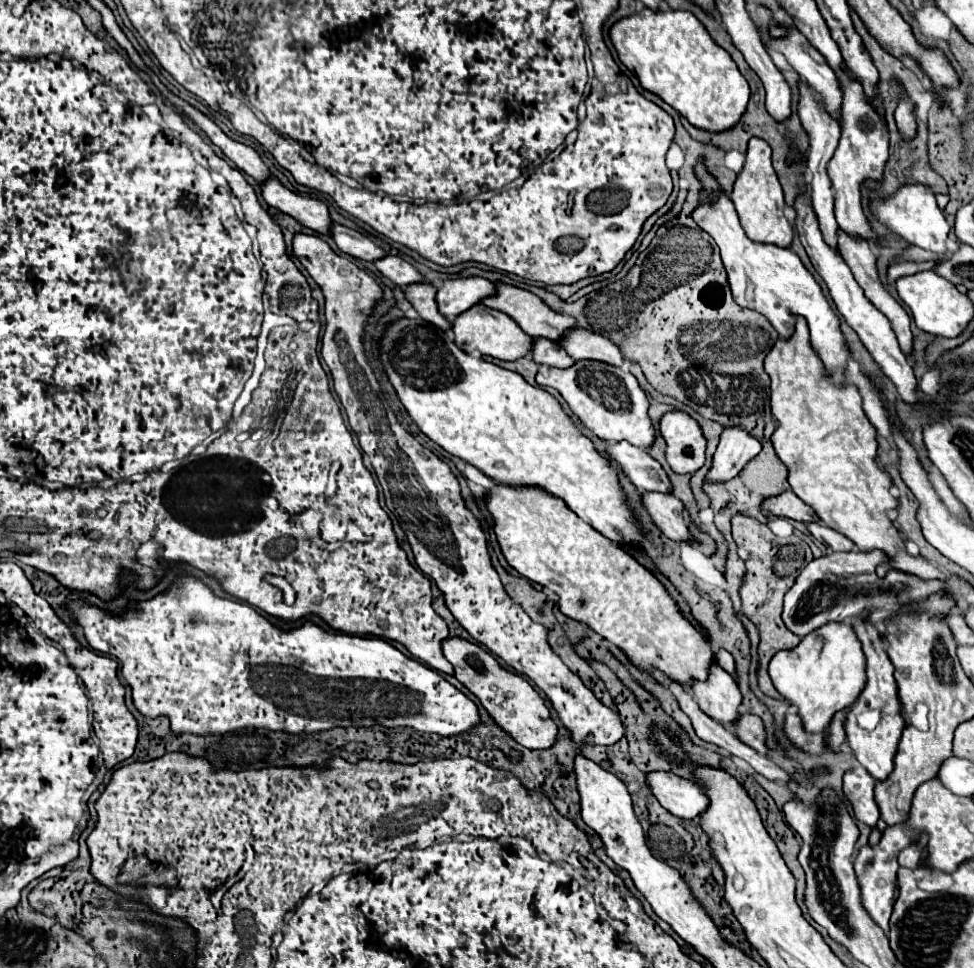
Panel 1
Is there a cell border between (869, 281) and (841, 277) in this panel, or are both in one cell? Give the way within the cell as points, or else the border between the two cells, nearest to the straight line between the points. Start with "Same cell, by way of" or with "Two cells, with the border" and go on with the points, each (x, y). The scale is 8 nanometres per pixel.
Two cells, with the border (837, 247), (840, 255), (846, 261), (846, 265), (850, 268), (856, 283), (864, 290), (864, 295), (866, 295), (868, 301), (888, 318), (894, 330)

